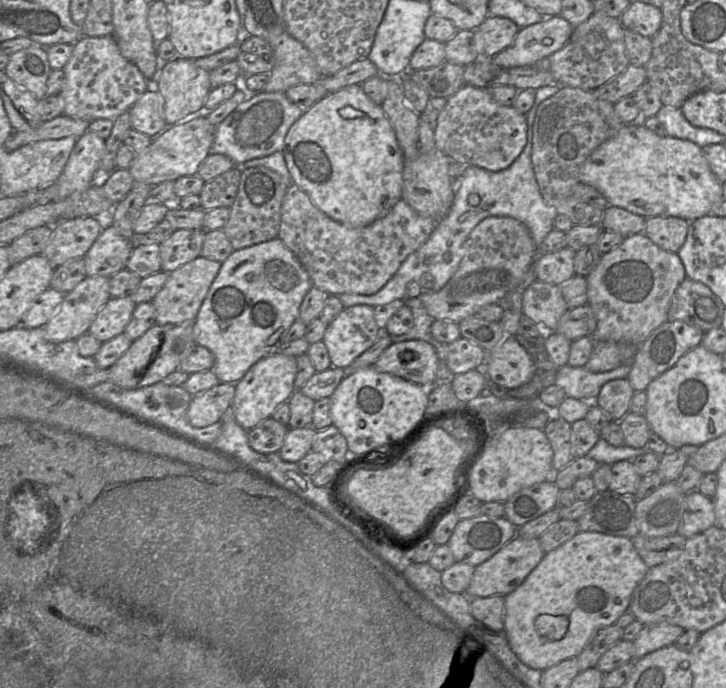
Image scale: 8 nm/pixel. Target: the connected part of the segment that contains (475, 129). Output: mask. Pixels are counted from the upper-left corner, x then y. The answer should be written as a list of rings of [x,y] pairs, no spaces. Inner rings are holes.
[[[464,85],[447,99],[445,107],[439,112],[435,130],[436,147],[462,165],[473,165],[489,171],[508,168],[520,155],[527,143],[527,120],[525,114],[512,105],[497,103],[485,87]]]

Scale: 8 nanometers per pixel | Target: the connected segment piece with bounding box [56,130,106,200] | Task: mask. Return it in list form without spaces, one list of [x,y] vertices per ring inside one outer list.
[[[87,130],[78,137],[63,172],[57,179],[57,199],[63,200],[96,182],[106,140]]]

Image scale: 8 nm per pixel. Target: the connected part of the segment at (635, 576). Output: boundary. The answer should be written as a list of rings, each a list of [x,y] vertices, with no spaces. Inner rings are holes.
[[[579,531],[556,549],[545,553],[521,585],[504,597],[499,634],[518,659],[533,669],[543,671],[564,660],[577,658],[598,630],[615,624],[630,606],[632,594],[647,570],[648,566],[637,552],[632,539],[600,532]],[[541,614],[568,617],[569,626],[561,639],[549,640],[537,633],[535,619]]]

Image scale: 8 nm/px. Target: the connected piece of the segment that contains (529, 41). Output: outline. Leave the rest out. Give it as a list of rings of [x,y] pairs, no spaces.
[[[560,15],[519,29],[510,46],[494,55],[492,62],[502,68],[533,66],[560,50],[570,39],[574,27]]]

